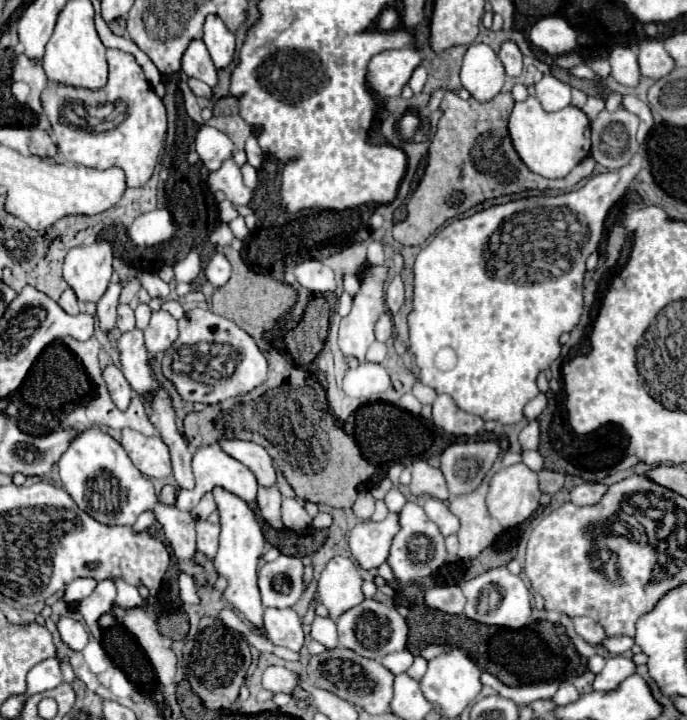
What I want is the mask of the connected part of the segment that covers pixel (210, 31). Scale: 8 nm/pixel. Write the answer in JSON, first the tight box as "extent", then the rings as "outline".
{"extent":[203,15,235,69],"outline":[[[209,15],[205,21],[203,43],[215,63],[217,69],[225,69],[233,61],[235,53],[235,35],[223,25],[223,21],[215,15]]]}

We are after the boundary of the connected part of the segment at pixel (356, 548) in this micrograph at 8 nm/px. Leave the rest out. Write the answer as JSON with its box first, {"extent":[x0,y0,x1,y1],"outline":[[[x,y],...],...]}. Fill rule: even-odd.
{"extent":[349,513,399,569],"outline":[[[389,513],[385,521],[359,523],[349,537],[351,553],[359,561],[361,569],[377,569],[387,561],[393,535],[399,531],[397,515]]]}

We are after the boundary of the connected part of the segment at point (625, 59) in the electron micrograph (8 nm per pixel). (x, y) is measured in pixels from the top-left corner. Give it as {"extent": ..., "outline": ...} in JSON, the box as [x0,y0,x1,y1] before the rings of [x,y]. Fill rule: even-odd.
{"extent":[609,47,641,87],"outline":[[[613,47],[609,53],[609,63],[611,63],[611,75],[617,83],[625,87],[635,87],[639,85],[641,71],[637,63],[637,53],[629,47]]]}

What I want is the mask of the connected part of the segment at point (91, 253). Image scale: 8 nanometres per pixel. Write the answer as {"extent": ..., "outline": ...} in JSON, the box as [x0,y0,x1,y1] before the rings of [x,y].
{"extent":[63,241,113,305],"outline":[[[105,241],[89,247],[75,247],[63,263],[63,279],[75,291],[81,305],[97,303],[105,293],[113,267],[113,247]]]}

